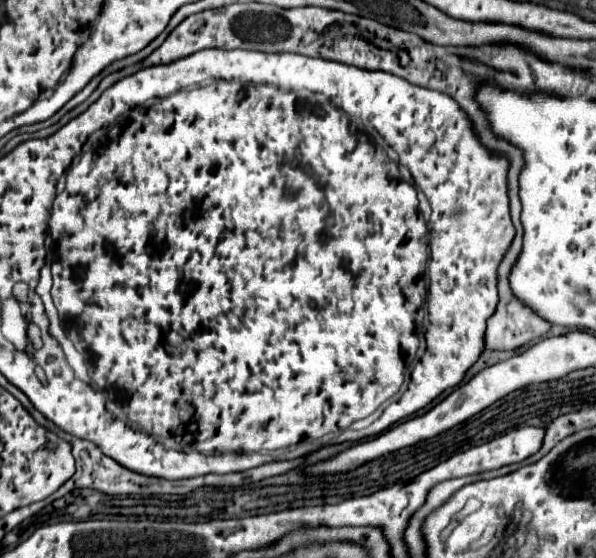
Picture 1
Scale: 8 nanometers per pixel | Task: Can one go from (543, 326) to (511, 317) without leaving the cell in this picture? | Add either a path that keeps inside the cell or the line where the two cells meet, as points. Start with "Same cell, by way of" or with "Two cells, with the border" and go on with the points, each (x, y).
Same cell, by way of (527, 319)

